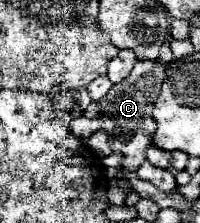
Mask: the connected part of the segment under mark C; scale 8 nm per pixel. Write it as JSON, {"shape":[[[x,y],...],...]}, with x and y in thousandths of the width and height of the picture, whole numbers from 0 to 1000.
{"shape":[[[680,278],[650,341],[570,386],[530,439],[500,448],[510,475],[510,529],[500,529],[500,574],[540,592],[540,637],[560,682],[610,691],[610,735],[600,735],[600,780],[580,789],[590,816],[550,825],[530,870],[550,915],[570,924],[620,924],[630,879],[670,852],[660,825],[640,816],[640,780],[680,771],[700,753],[700,735],[730,717],[720,709],[720,673],[750,655],[750,601],[770,592],[770,556],[760,556],[760,484],[770,484],[770,448],[790,439],[800,386],[830,350],[830,296],[790,287],[790,278]]]}

